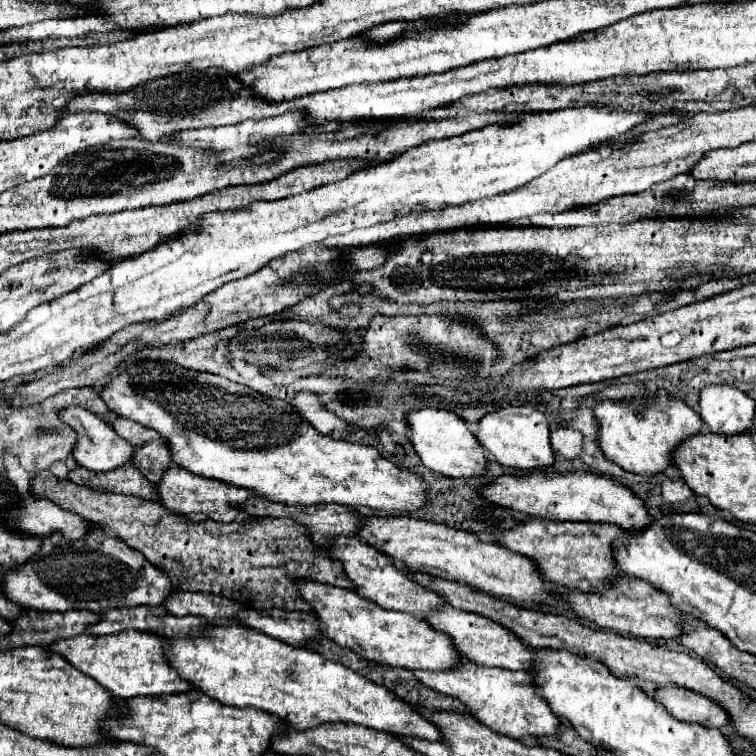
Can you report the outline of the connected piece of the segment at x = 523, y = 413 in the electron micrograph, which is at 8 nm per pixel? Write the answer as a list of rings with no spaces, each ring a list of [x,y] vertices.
[[[505,405],[479,419],[479,431],[475,433],[483,449],[487,449],[497,463],[515,469],[539,469],[553,465],[555,455],[549,443],[549,423],[547,417],[531,405]]]

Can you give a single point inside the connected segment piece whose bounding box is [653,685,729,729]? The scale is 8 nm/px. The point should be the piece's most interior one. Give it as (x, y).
(685, 705)

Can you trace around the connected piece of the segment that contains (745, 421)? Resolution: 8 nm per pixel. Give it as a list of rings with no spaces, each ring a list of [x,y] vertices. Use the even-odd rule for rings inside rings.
[[[705,385],[699,393],[699,415],[711,433],[735,435],[751,429],[755,401],[733,385]]]

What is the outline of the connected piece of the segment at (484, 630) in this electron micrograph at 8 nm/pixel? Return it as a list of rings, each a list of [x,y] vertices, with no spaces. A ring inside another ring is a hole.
[[[441,605],[437,611],[429,611],[425,615],[425,621],[435,629],[445,633],[455,651],[459,653],[459,657],[463,661],[471,661],[471,663],[479,663],[479,665],[487,665],[487,667],[503,667],[503,669],[523,669],[527,671],[531,667],[531,649],[529,645],[521,643],[511,631],[503,629],[501,625],[497,625],[495,621],[489,621],[485,617],[479,617],[475,613],[467,613],[461,609],[455,609],[451,605]]]

